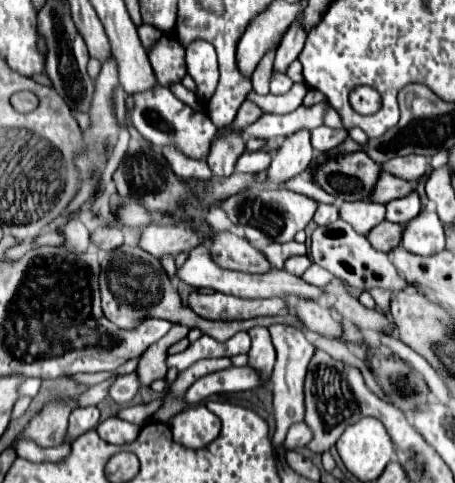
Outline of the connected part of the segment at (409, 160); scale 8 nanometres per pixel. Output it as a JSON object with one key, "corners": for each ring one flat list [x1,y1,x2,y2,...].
{"corners":[[409,154,409,156,401,156,401,158,393,158,391,162,381,164,385,172,391,172,399,178,407,178,407,180,419,180,425,170,427,170,427,158,419,156,419,154]]}

